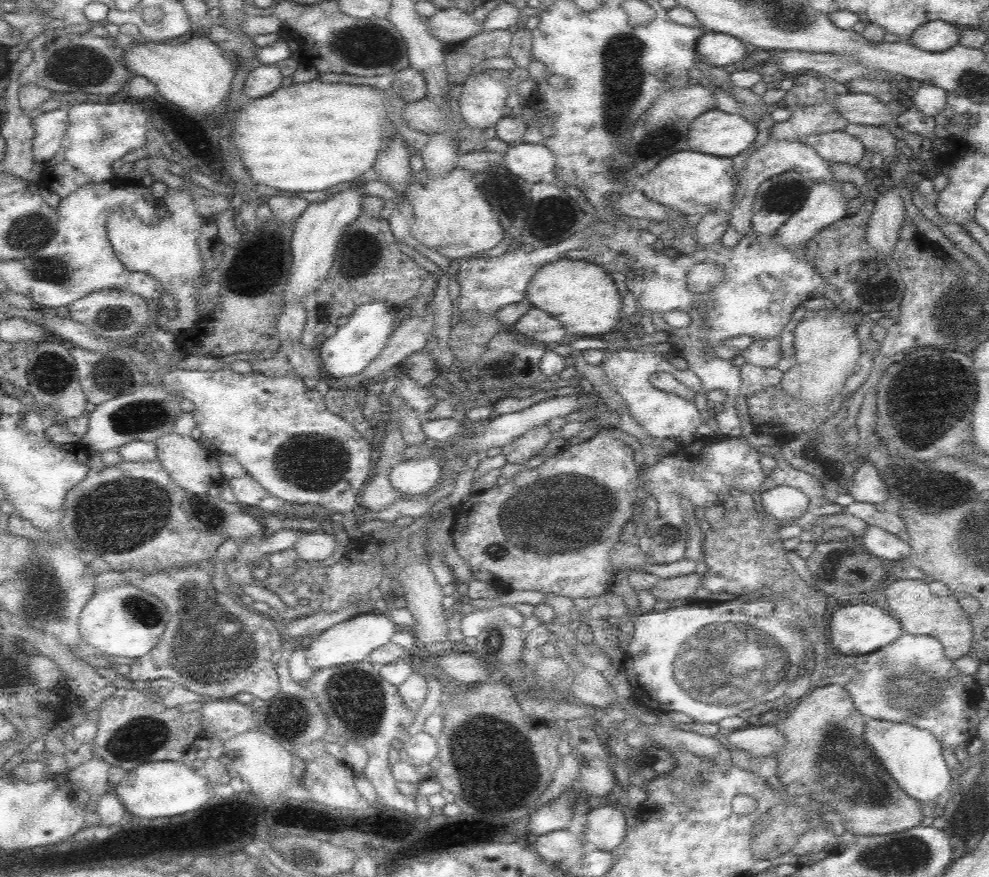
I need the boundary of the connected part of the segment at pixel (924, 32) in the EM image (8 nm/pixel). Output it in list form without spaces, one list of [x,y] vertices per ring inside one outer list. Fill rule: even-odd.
[[[942,20],[920,25],[911,34],[912,45],[930,52],[943,52],[956,46],[960,36],[957,25]]]

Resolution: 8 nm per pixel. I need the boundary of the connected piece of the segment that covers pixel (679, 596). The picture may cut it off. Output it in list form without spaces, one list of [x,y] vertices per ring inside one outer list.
[[[690,573],[671,578],[658,577],[658,582],[650,588],[660,600],[686,600],[695,596],[694,592],[701,586],[702,579],[698,573]]]

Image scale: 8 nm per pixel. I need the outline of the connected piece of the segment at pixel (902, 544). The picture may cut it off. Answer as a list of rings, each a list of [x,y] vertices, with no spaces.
[[[869,525],[868,530],[858,540],[866,551],[888,563],[905,559],[911,553],[908,542],[876,525]]]

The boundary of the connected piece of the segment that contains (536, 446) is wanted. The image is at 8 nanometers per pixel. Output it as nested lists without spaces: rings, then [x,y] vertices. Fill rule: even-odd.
[[[544,424],[532,427],[532,430],[521,434],[516,440],[502,447],[501,454],[512,464],[526,464],[532,456],[537,456],[544,450],[555,433]]]

